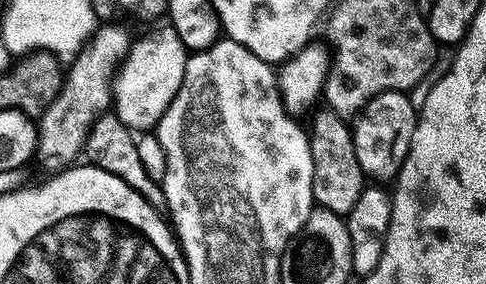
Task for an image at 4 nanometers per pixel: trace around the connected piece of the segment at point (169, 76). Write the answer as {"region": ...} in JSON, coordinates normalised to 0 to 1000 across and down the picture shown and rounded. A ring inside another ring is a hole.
{"region":[[[325,85],[294,134],[278,130],[230,285],[230,387],[278,465],[309,465],[337,408],[346,366],[370,324],[387,180],[348,85]],[[333,88],[333,92],[325,92]]]}

